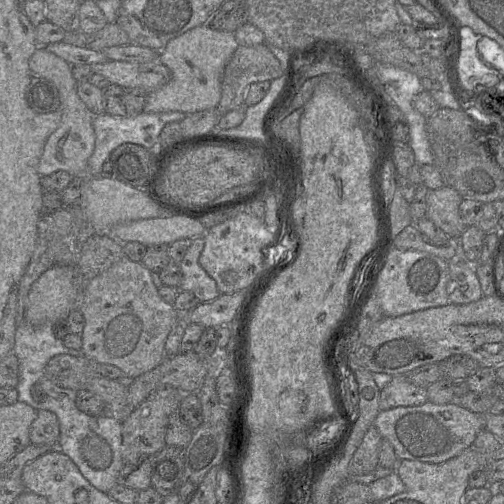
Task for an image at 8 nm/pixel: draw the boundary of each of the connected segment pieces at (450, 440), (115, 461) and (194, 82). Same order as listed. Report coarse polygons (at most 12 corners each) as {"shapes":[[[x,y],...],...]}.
{"shapes":[[[454,404],[380,411],[399,460],[439,464],[469,449],[483,415]],[[16,325],[18,401],[56,415],[58,450],[108,494],[124,464],[122,421],[87,415],[44,378],[67,348],[55,326]],[[208,24],[170,40],[158,57],[171,78],[143,112],[216,107],[233,32]]]}

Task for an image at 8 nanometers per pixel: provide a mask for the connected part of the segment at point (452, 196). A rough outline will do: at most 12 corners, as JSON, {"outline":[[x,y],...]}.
{"outline":[[449,186],[428,189],[425,217],[451,240],[466,228],[461,195]]}

